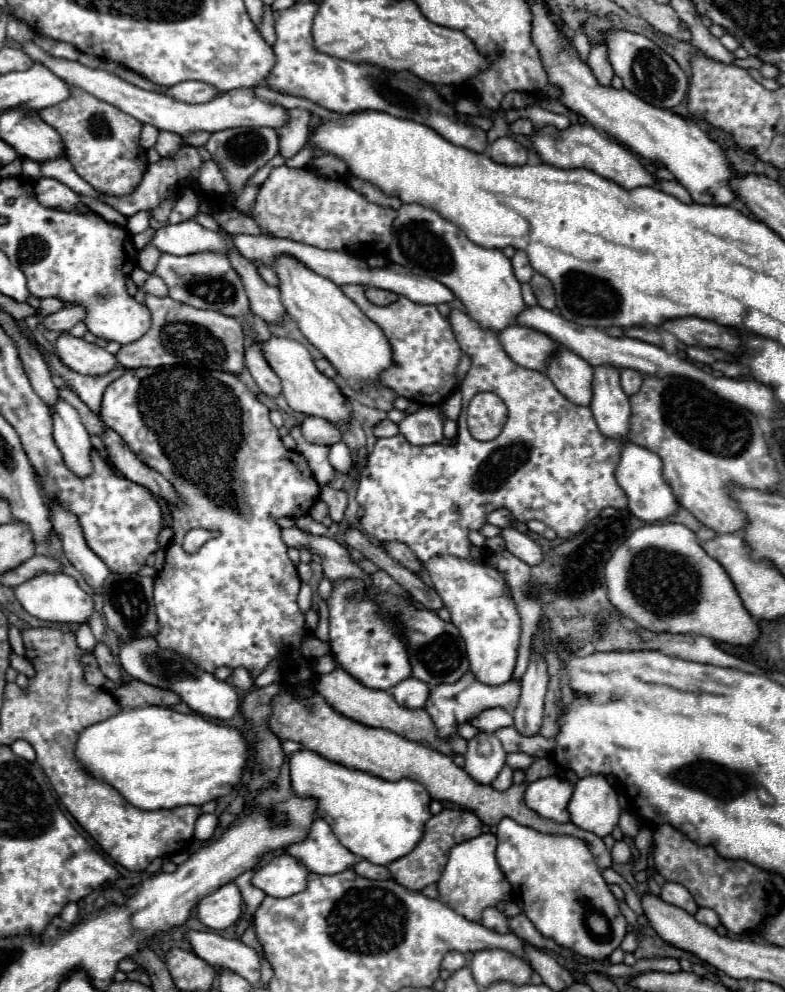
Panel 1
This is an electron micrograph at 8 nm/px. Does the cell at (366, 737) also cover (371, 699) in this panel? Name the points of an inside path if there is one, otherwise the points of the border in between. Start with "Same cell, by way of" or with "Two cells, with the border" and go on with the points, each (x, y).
Two cells, with the border (342, 716), (355, 720), (359, 724), (367, 725), (369, 728), (382, 728), (395, 734)

